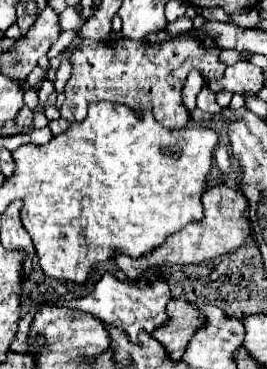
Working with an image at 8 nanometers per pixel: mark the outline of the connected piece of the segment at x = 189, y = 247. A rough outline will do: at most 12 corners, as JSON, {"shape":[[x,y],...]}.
{"shape":[[241,190],[203,194],[205,218],[145,256],[155,264],[201,264],[251,240]]}

